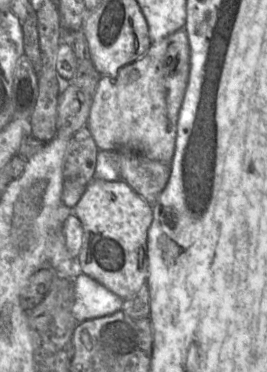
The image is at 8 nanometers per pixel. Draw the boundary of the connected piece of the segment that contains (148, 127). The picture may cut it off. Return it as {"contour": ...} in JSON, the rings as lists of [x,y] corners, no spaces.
{"contour":[[[185,29],[158,42],[115,75],[102,75],[96,87],[87,127],[99,150],[132,151],[170,163],[177,123],[190,73],[190,45]]]}

